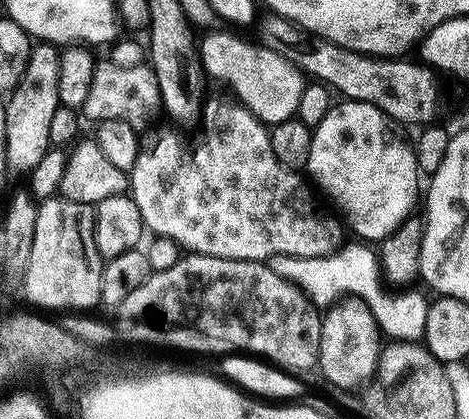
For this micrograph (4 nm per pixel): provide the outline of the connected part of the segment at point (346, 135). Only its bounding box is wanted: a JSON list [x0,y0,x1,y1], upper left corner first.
[306,100,418,244]

